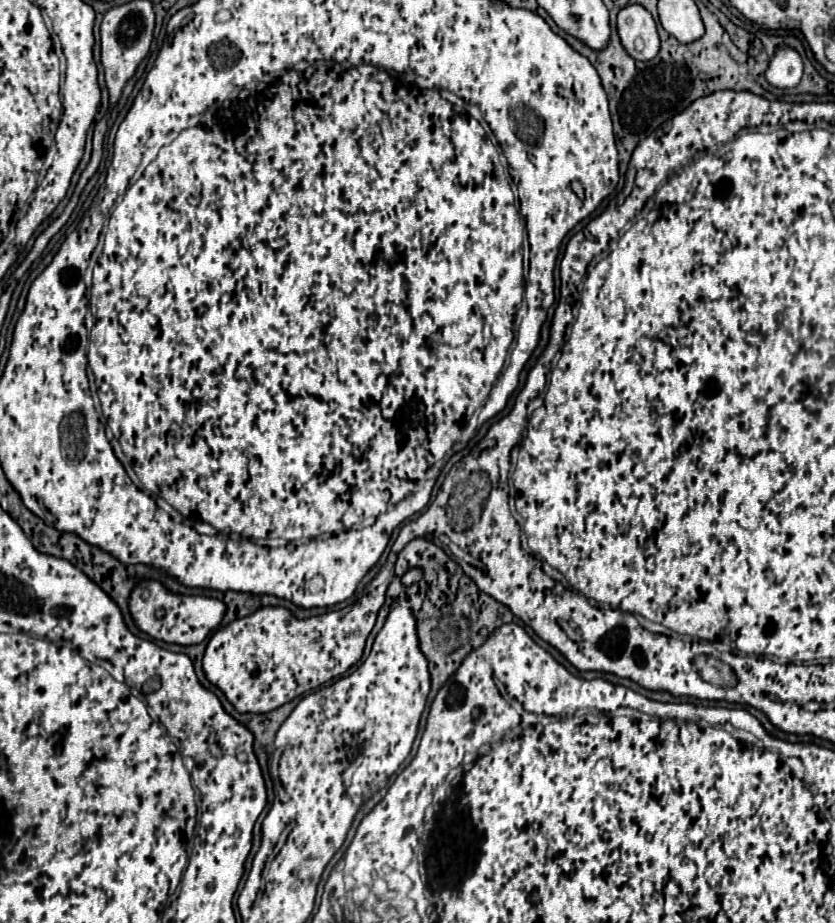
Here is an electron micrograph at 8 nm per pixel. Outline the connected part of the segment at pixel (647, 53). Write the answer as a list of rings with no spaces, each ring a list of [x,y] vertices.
[[[639,3],[627,5],[617,15],[617,31],[625,51],[637,61],[649,61],[659,51],[657,23]]]

